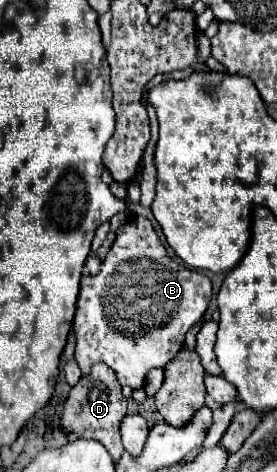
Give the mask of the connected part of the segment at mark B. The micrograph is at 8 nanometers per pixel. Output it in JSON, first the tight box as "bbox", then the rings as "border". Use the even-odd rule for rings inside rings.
{"bbox":[74,215,212,389],"border":[[[136,215],[134,219],[128,219],[124,225],[118,227],[116,239],[106,259],[102,261],[102,271],[94,277],[82,277],[80,283],[80,295],[74,315],[74,335],[76,361],[82,373],[88,373],[94,363],[102,361],[116,371],[120,385],[140,389],[150,369],[164,367],[184,347],[184,335],[202,319],[210,299],[212,283],[204,273],[190,271],[188,267],[176,263],[160,243],[160,237],[146,217]]]}

